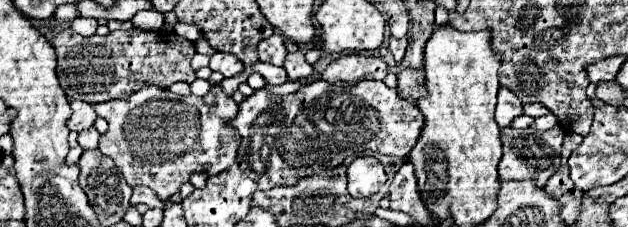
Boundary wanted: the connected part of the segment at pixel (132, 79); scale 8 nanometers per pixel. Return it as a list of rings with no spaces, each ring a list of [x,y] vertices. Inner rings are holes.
[[[72,29],[62,31],[54,39],[58,57],[58,79],[64,93],[72,99],[86,103],[104,103],[120,99],[126,93],[134,93],[144,85],[156,85],[168,89],[176,81],[192,83],[196,79],[190,61],[194,57],[194,43],[178,37],[172,31],[112,31],[106,37],[92,35],[82,37]]]

